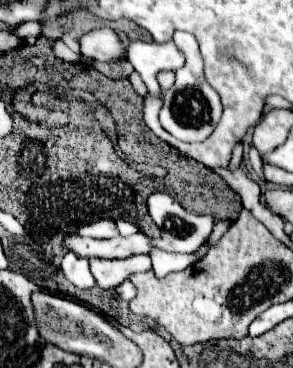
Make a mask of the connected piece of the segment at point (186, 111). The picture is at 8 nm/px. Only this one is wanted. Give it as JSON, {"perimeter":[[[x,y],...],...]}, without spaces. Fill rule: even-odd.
{"perimeter":[[[176,31],[173,41],[184,51],[186,65],[176,71],[174,87],[164,91],[160,123],[168,133],[172,133],[180,141],[202,141],[202,139],[208,139],[208,135],[218,125],[218,119],[222,117],[222,101],[218,99],[218,93],[208,85],[208,81],[204,77],[204,63],[202,63],[202,55],[198,51],[198,43],[196,43],[194,35]]]}

